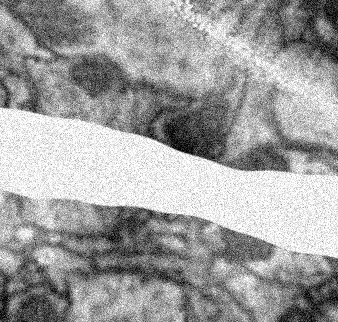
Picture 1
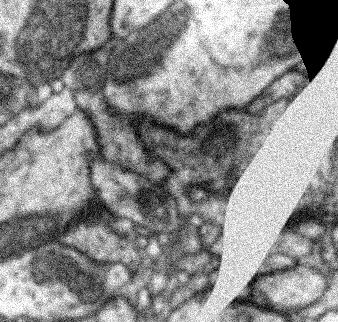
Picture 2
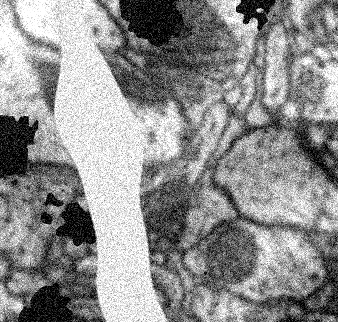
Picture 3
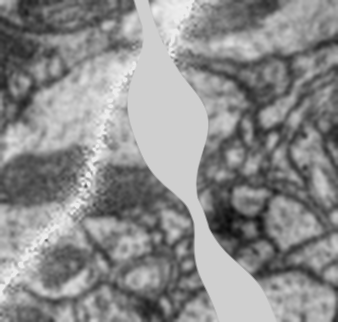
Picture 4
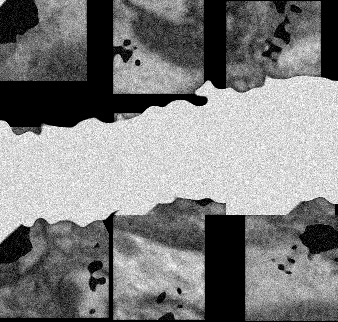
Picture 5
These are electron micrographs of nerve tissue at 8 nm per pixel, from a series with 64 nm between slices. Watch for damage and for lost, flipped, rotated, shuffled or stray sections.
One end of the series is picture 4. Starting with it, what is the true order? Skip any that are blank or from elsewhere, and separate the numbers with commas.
4, 5, 2, 3, 1

